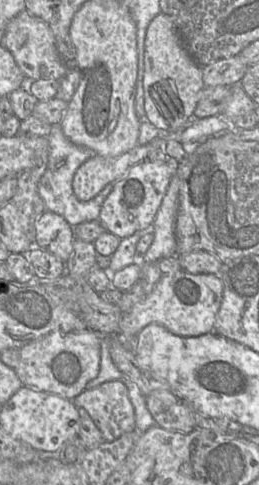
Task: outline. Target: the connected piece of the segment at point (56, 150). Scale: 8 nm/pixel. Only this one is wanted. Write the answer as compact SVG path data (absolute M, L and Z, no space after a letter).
M53 125L48 136L50 153L47 168L38 183L38 192L46 210L61 215L72 227L87 221L99 219L102 205L113 190L114 183L108 184L96 197L82 202L73 191L73 178L77 169L94 153L87 147L71 142L63 133L60 125Z

